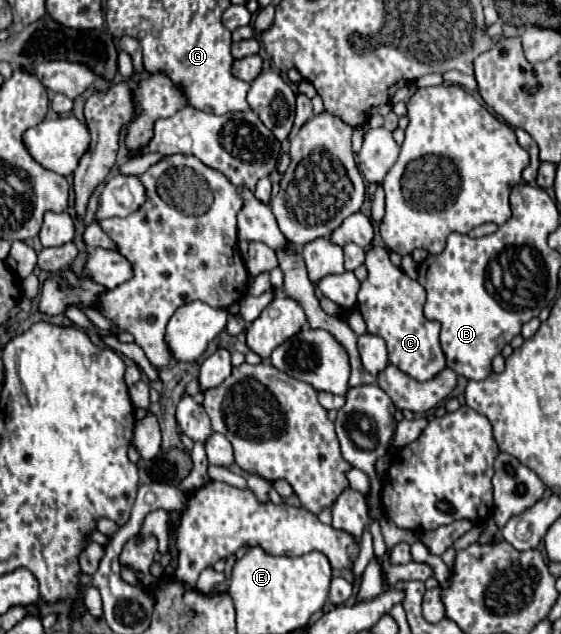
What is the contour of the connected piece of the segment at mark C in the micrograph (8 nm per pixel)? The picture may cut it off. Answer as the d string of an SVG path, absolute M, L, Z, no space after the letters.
M372 246L366 252L364 266L368 268L368 278L362 282L358 292L358 310L362 312L368 332L384 338L388 346L388 360L398 370L418 382L436 378L446 368L446 356L438 346L438 322L430 322L422 314L426 290L390 262L386 248Z

